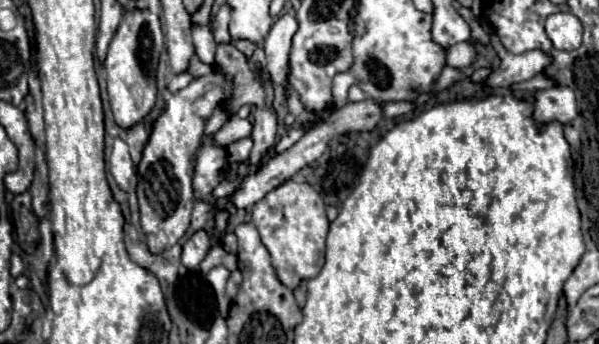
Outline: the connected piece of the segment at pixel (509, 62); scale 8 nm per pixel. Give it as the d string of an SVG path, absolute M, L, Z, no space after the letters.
M489 33L489 39L501 59L501 65L491 73L491 77L487 81L487 85L491 85L491 87L509 87L513 83L533 79L535 75L541 75L553 63L553 57L545 51L533 49L533 51L527 51L521 55L513 55L513 53L505 51L505 47L501 47L501 41L497 39L495 33L493 35Z

